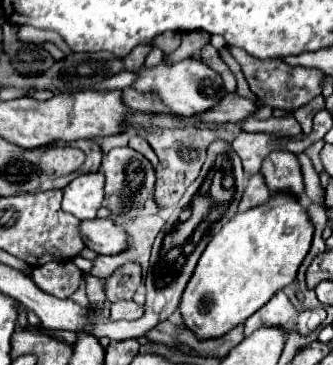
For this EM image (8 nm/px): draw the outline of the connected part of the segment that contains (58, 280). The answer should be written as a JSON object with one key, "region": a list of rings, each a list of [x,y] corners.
{"region":[[[72,261],[46,263],[42,267],[34,267],[30,277],[42,291],[46,291],[54,297],[66,299],[78,289],[78,285],[82,281],[82,271]]]}

